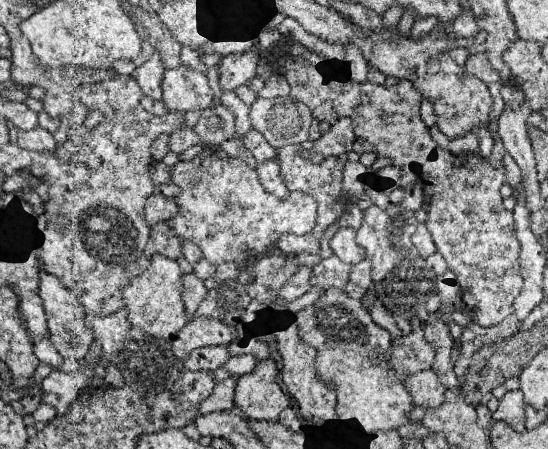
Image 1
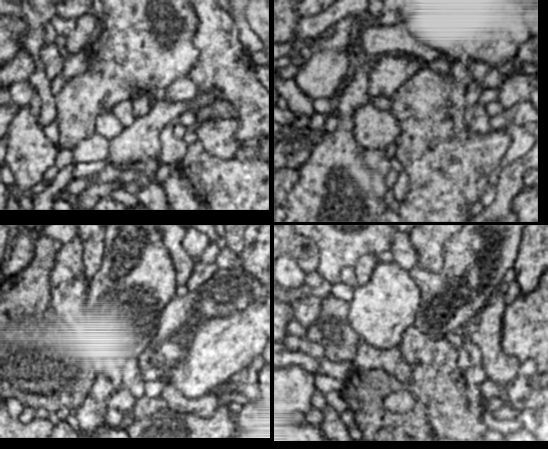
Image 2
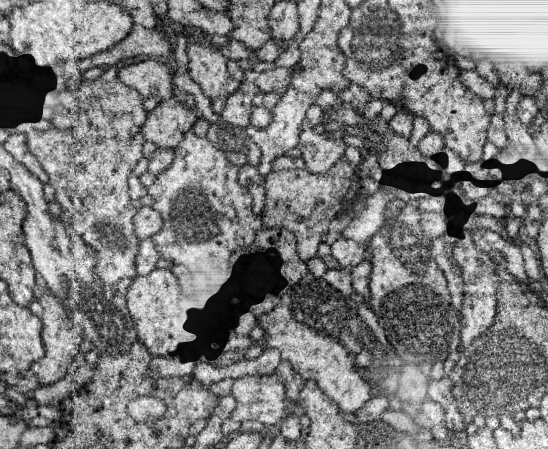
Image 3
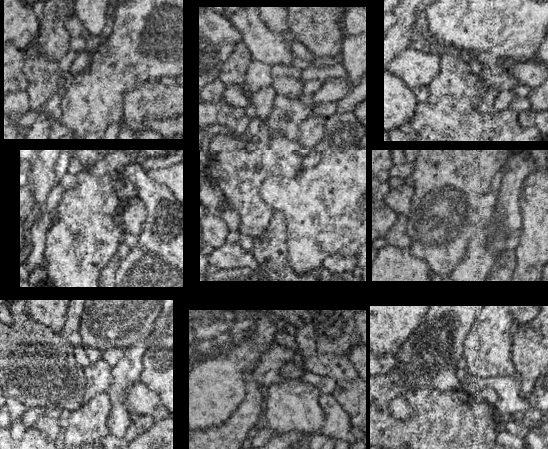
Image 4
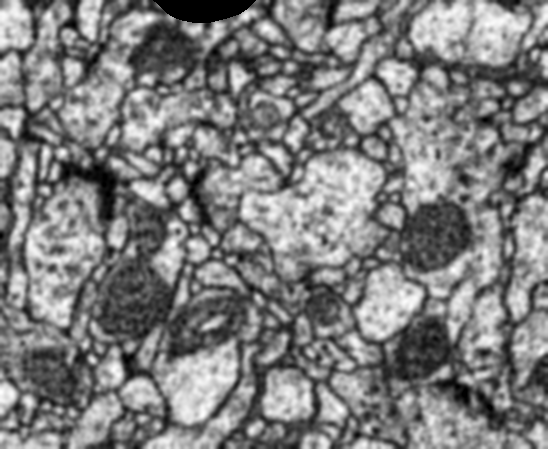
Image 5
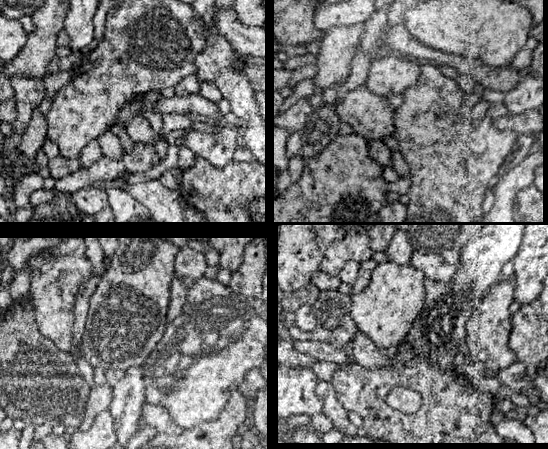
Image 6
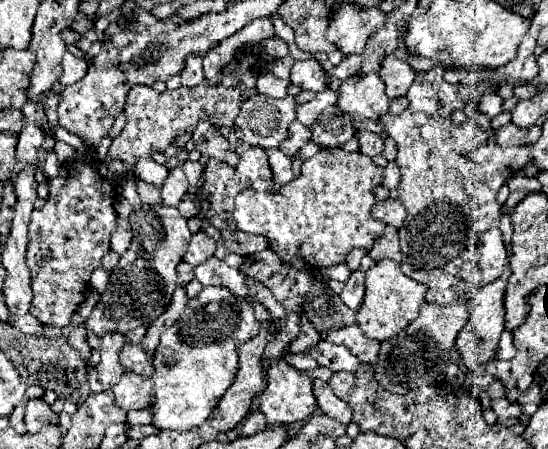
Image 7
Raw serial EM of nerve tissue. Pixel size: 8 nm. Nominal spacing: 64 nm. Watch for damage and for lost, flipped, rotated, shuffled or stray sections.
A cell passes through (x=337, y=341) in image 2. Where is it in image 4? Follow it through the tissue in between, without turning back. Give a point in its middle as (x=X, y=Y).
(x=335, y=322)

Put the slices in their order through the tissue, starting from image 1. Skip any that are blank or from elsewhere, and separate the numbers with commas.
1, 7, 5, 4, 6, 3, 2

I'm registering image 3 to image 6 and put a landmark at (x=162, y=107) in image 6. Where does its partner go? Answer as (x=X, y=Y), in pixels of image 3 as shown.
(x=375, y=110)

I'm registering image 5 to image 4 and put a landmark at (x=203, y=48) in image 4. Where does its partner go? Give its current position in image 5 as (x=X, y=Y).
(x=187, y=42)

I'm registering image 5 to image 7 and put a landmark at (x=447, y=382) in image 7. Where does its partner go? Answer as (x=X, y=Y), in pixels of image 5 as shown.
(x=447, y=382)

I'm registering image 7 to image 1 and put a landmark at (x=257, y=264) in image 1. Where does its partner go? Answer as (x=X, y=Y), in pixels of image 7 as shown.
(x=290, y=264)

